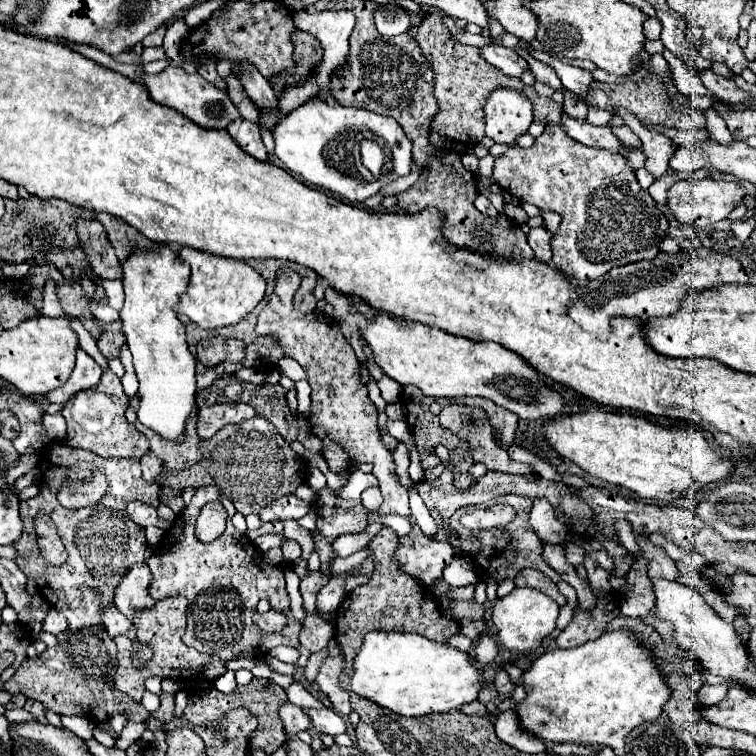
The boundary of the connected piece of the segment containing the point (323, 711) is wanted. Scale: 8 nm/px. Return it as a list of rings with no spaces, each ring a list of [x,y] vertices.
[[[305,708],[305,714],[311,718],[311,724],[319,734],[343,734],[345,732],[345,720],[335,714],[331,708]]]

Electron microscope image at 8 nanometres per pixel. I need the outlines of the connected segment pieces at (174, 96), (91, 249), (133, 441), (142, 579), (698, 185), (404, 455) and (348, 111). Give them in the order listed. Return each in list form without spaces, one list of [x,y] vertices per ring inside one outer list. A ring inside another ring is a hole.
[[[167,66],[163,72],[155,76],[143,76],[141,84],[147,88],[147,94],[153,102],[169,106],[181,114],[185,114],[189,120],[203,128],[227,128],[227,124],[235,118],[239,118],[237,108],[229,100],[225,92],[219,92],[213,84],[209,84],[205,78],[199,74],[187,74],[183,68],[173,68]]]
[[[77,220],[77,232],[95,274],[107,280],[121,280],[121,264],[107,240],[105,228],[95,220]]]
[[[109,368],[103,372],[103,378],[97,386],[93,386],[89,390],[81,390],[79,394],[75,394],[69,402],[69,408],[71,408],[73,420],[83,430],[101,438],[101,446],[95,446],[95,454],[99,454],[103,458],[141,458],[143,454],[149,452],[147,438],[125,420],[127,396],[121,388],[121,380]]]
[[[137,564],[137,566],[133,566],[133,570],[129,570],[125,574],[125,578],[121,580],[121,586],[117,588],[115,606],[117,606],[117,610],[121,610],[121,614],[125,614],[125,618],[131,618],[131,622],[133,622],[133,614],[139,614],[141,610],[151,610],[155,606],[155,600],[147,594],[149,582],[151,582],[151,572],[149,572],[147,564]]]
[[[681,180],[675,182],[669,188],[669,210],[675,214],[675,218],[683,224],[691,226],[711,226],[719,220],[725,220],[731,210],[735,210],[745,200],[745,188],[739,182],[727,182],[727,180]]]
[[[403,442],[397,444],[397,448],[395,448],[395,452],[393,452],[393,460],[395,460],[395,466],[397,466],[397,474],[399,474],[399,478],[401,478],[401,484],[403,484],[405,488],[409,488],[409,486],[411,486],[411,480],[409,480],[409,476],[407,476],[409,452],[407,452],[407,448],[405,448]]]
[[[315,98],[315,102],[305,102],[291,114],[283,116],[281,122],[273,128],[273,136],[275,136],[275,154],[291,174],[301,176],[309,186],[329,190],[331,194],[353,204],[367,200],[389,182],[407,176],[411,170],[411,142],[401,130],[401,126],[393,118],[379,116],[369,110],[345,108],[341,104],[321,102],[319,98]],[[341,138],[373,140],[379,150],[383,148],[383,156],[357,154],[359,160],[357,158],[347,160],[347,174],[343,174],[325,156],[327,148],[331,148],[333,142],[341,142]]]

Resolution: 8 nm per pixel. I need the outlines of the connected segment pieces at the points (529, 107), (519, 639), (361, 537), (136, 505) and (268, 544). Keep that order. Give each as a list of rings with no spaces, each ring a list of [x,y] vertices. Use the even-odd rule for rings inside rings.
[[[497,88],[485,100],[485,134],[497,144],[513,144],[533,122],[533,102],[519,90]]]
[[[515,588],[511,594],[497,598],[493,606],[497,640],[513,654],[525,654],[535,650],[541,644],[541,640],[555,630],[557,616],[559,616],[559,606],[553,602],[553,598],[533,588]]]
[[[375,520],[373,524],[367,526],[367,530],[359,532],[359,534],[343,534],[343,536],[339,536],[339,538],[333,542],[335,554],[337,554],[339,558],[347,558],[347,556],[351,556],[353,552],[365,548],[365,546],[369,544],[369,540],[371,540],[383,526],[385,526],[383,522]]]
[[[131,502],[129,504],[129,516],[131,516],[131,520],[135,520],[135,524],[139,524],[139,526],[157,526],[157,528],[161,528],[161,530],[167,530],[169,528],[169,520],[163,520],[163,518],[159,518],[159,512],[157,512],[157,508],[151,508],[151,506],[147,506],[147,504],[141,504],[141,502]]]
[[[263,534],[263,536],[257,536],[255,538],[255,546],[261,550],[261,552],[267,552],[269,548],[277,548],[277,546],[281,546],[281,540],[283,540],[285,536],[283,534]]]

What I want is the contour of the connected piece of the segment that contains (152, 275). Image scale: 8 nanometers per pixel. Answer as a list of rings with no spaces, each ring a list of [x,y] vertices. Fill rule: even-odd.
[[[161,246],[159,252],[135,252],[123,262],[125,304],[121,308],[123,334],[133,354],[133,366],[139,378],[137,418],[167,442],[181,444],[187,420],[197,410],[195,404],[195,358],[185,342],[185,328],[177,320],[173,306],[189,286],[189,266],[179,260],[177,252]]]

